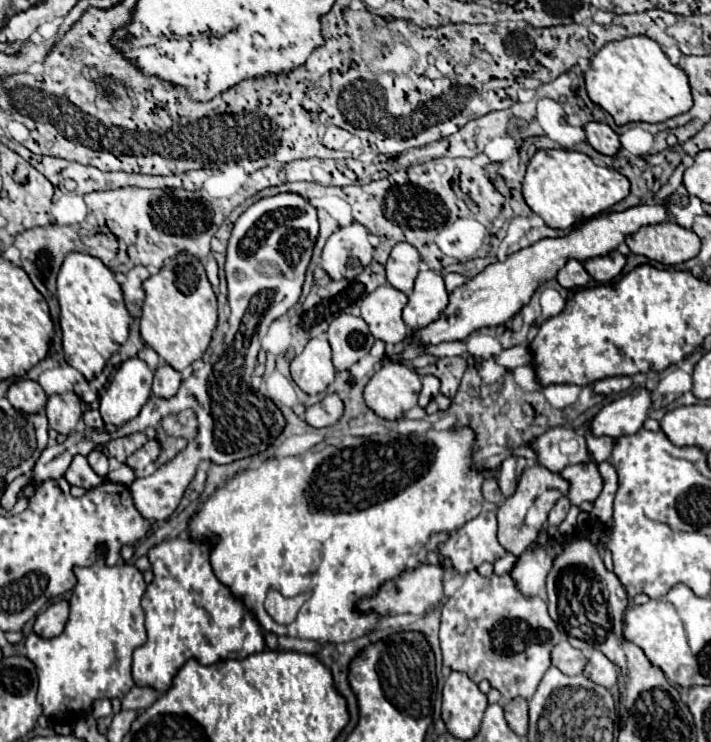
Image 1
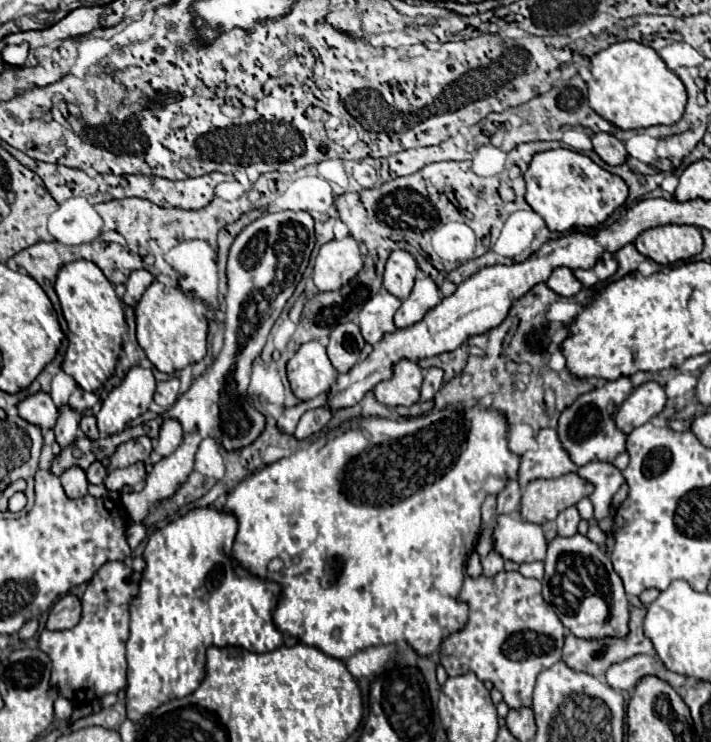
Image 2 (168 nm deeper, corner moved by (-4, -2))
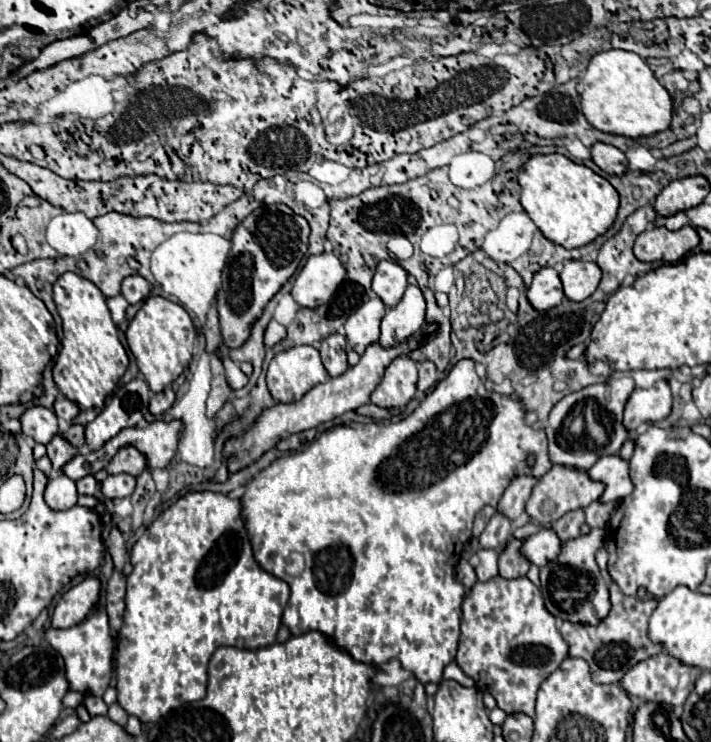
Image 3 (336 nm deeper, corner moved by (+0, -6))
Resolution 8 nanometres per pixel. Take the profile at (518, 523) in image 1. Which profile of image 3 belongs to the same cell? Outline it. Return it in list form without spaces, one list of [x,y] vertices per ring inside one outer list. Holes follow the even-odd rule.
[[[553,464],[553,468],[535,484],[531,498],[527,500],[525,512],[533,520],[553,522],[553,520],[559,520],[563,514],[567,514],[571,510],[587,508],[591,502],[599,500],[603,490],[605,490],[605,484],[591,480],[587,472],[577,470],[577,468],[569,468],[569,466],[561,466],[561,464]]]

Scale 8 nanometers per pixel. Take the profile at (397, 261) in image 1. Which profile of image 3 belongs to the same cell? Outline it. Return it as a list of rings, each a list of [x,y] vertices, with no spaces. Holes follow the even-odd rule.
[[[381,260],[373,276],[373,292],[387,308],[393,308],[407,288],[407,272],[393,260]]]

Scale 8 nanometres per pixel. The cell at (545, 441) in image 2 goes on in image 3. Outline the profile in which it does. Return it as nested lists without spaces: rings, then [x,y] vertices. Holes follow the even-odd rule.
[[[519,476],[515,478],[507,490],[503,492],[499,504],[497,504],[497,512],[501,512],[503,516],[507,516],[509,520],[515,520],[523,510],[525,510],[525,502],[529,500],[531,488],[535,486],[535,478],[531,476]]]

